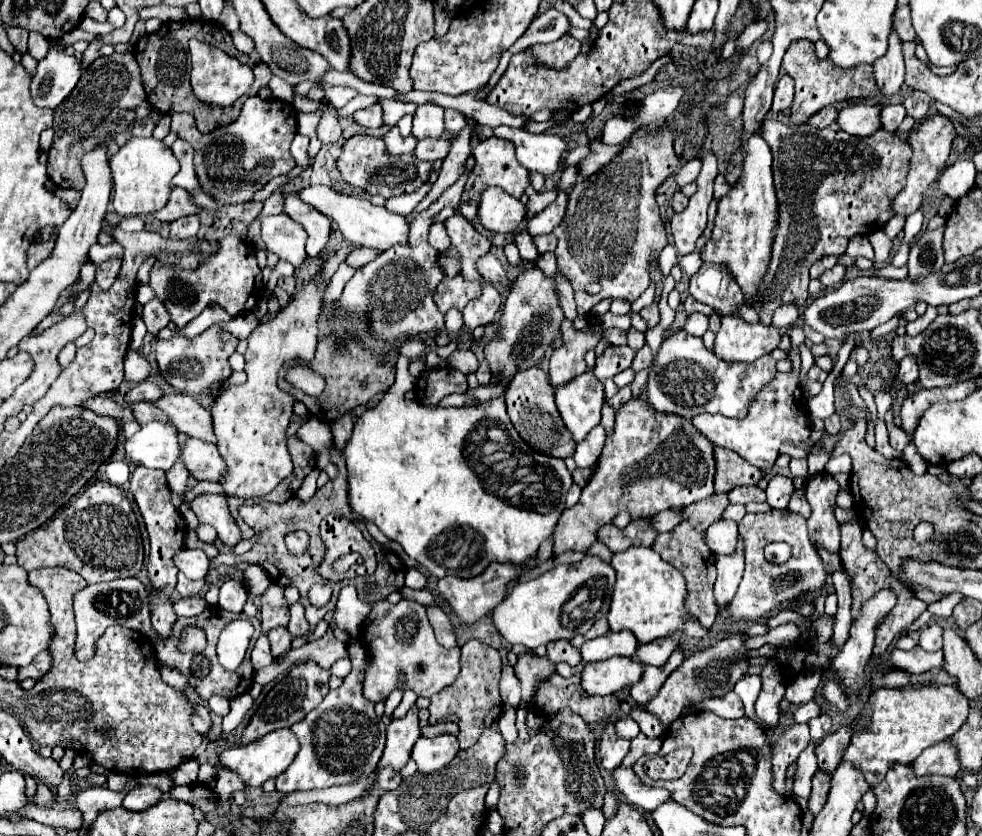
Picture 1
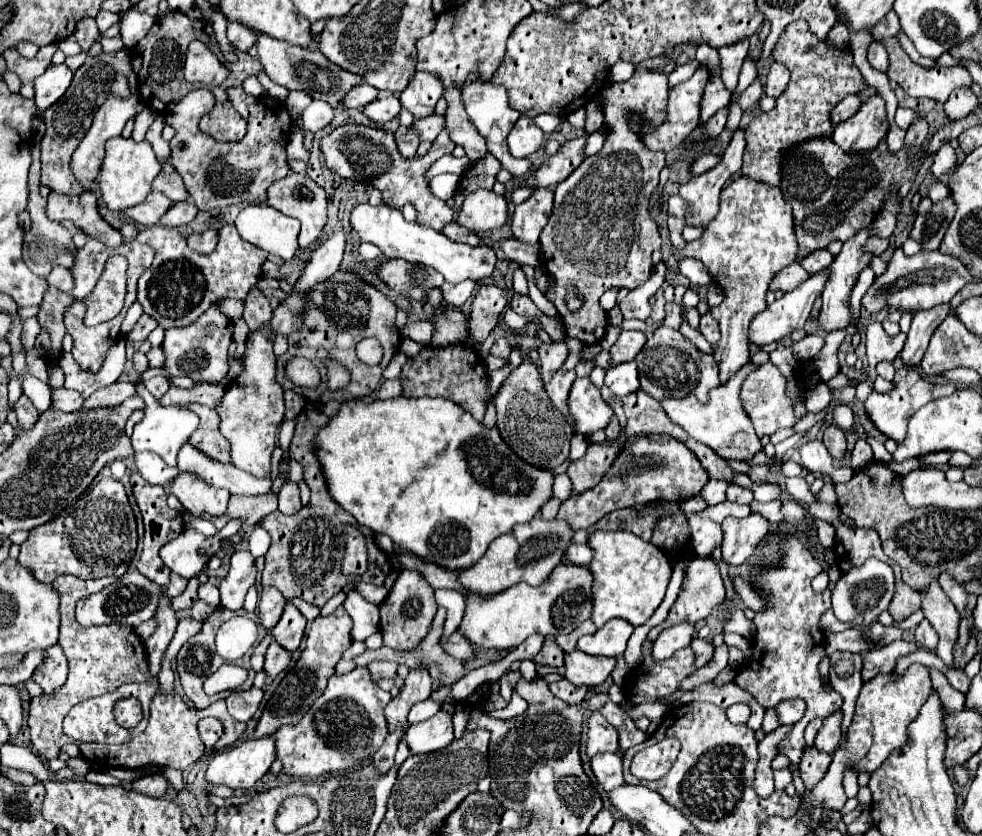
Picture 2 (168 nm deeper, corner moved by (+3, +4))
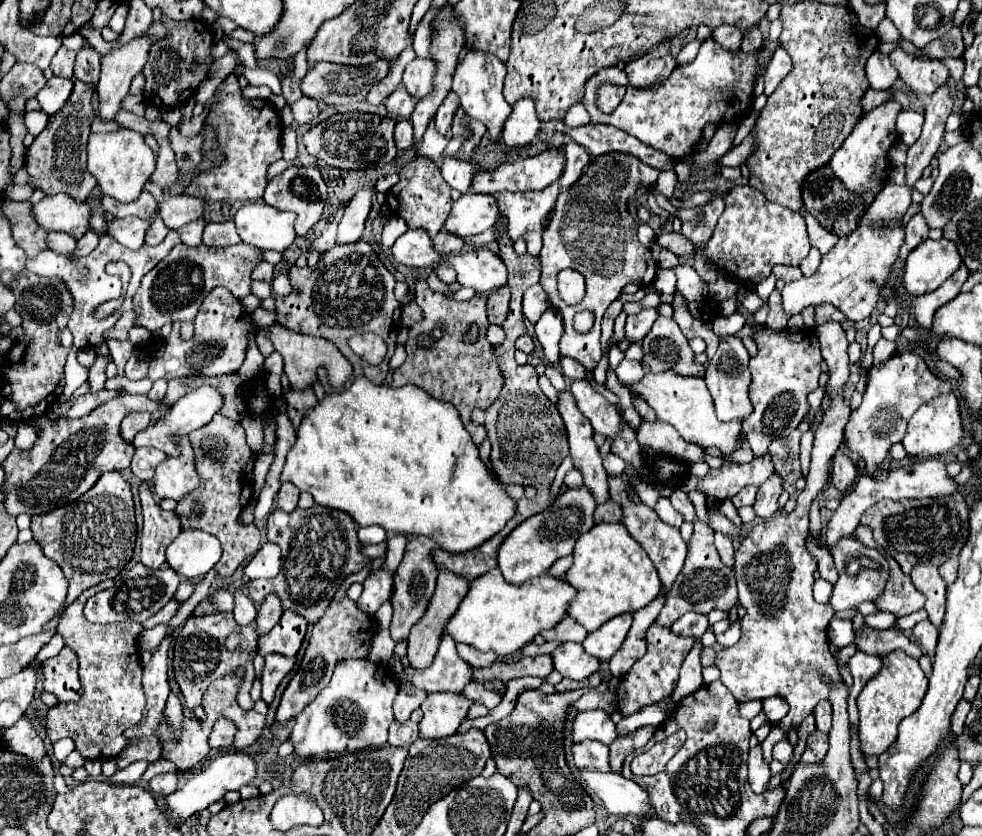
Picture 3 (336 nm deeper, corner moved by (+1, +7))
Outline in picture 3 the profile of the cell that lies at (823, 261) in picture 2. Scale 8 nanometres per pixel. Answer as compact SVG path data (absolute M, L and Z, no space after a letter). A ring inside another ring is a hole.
M810 249L808 257L800 263L802 273L804 273L806 277L808 277L808 275L814 275L814 273L816 273L816 269L818 269L818 265L820 265L820 259L822 259L820 251L818 251L818 249Z

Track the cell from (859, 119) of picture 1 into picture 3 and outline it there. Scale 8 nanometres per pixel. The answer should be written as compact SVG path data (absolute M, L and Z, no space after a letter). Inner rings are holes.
M890 101L890 103L884 103L884 105L864 113L862 119L858 121L858 125L854 127L854 131L850 133L850 137L844 141L844 145L836 151L836 155L830 161L830 167L832 167L834 175L842 181L842 185L848 191L856 193L864 203L864 211L858 215L858 221L862 219L866 209L872 205L876 193L880 193L880 189L884 187L882 177L872 177L872 175L876 175L882 159L888 161L888 151L894 145L894 141L898 141L896 115L900 111L902 111L902 105L898 101Z

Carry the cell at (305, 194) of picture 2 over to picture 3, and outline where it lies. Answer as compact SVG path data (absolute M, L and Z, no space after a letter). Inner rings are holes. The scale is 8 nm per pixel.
M288 167L282 175L274 177L264 193L264 201L276 209L284 209L284 211L294 211L296 213L296 233L300 237L304 237L308 233L308 229L312 229L320 215L322 209L326 205L326 183L320 177L320 171L316 167Z

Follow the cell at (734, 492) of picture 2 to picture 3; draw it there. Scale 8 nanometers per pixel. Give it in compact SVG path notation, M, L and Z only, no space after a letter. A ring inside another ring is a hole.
M746 487L746 489L738 491L738 493L732 497L732 503L734 503L734 507L754 505L754 499L756 499L756 487Z

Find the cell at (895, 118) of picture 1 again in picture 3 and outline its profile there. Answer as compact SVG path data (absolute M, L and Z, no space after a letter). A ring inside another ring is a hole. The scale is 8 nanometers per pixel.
M902 111L898 115L898 135L900 135L900 141L904 145L914 145L916 139L920 137L922 133L922 121L924 117L920 113L914 113L914 111Z

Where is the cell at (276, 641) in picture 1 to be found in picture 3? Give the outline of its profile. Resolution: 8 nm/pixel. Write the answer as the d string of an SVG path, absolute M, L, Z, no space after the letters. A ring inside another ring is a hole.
M278 653L266 655L266 667L262 673L262 701L264 703L268 703L268 705L272 703L278 685L288 675L288 671L292 671L292 667L294 667L292 657L282 657Z

